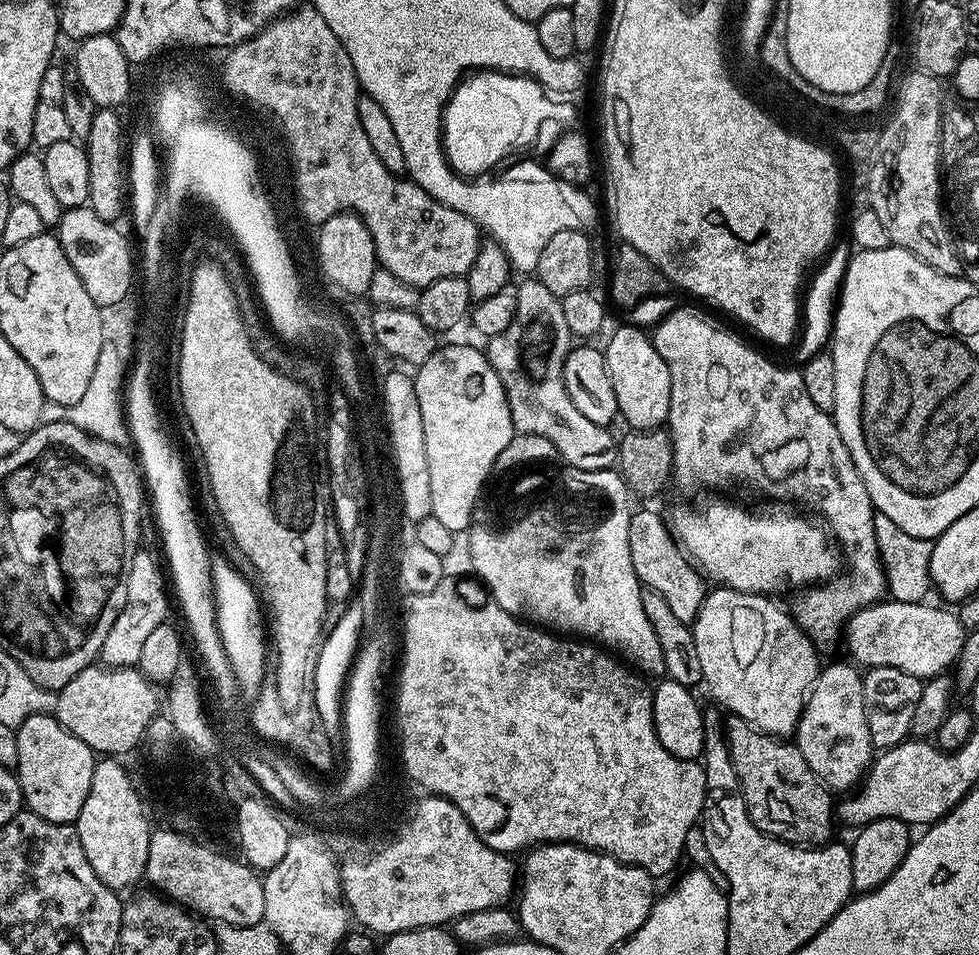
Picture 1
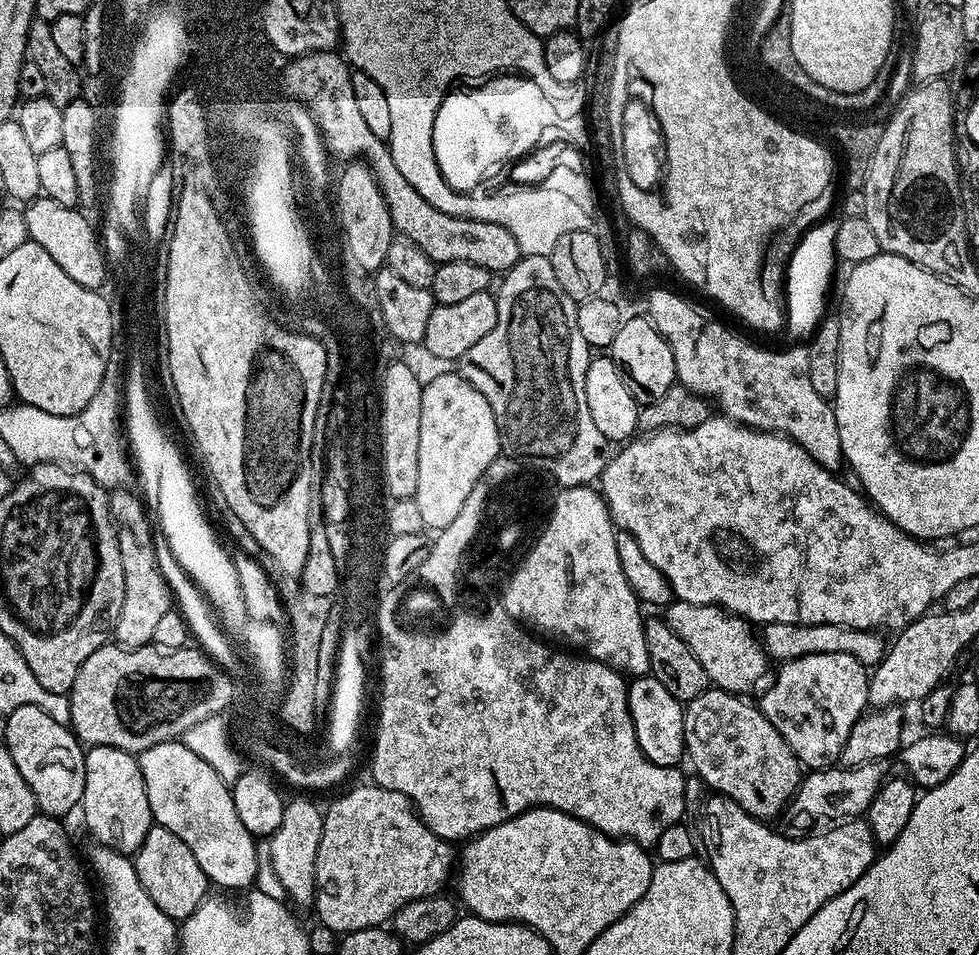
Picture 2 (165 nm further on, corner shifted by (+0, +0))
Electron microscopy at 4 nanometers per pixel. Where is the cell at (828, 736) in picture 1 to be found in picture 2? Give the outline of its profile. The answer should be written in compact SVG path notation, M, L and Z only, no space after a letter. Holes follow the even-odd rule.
M806 654L806 658L794 658L793 660L785 660L779 665L780 668L771 677L772 685L764 692L764 697L758 700L758 707L762 714L766 714L766 718L770 718L770 723L774 725L774 730L778 730L778 734L782 734L782 738L786 738L786 746L790 746L790 750L794 750L794 754L800 759L801 765L805 769L815 770L817 768L831 768L839 761L842 754L842 746L846 746L846 738L850 738L850 730L854 730L854 726L859 722L860 717L864 715L869 707L868 703L868 678L869 669L862 662L858 662L858 658L850 658L850 654Z

